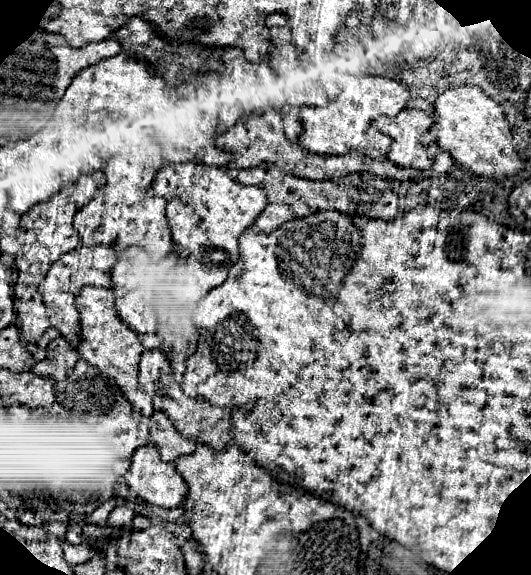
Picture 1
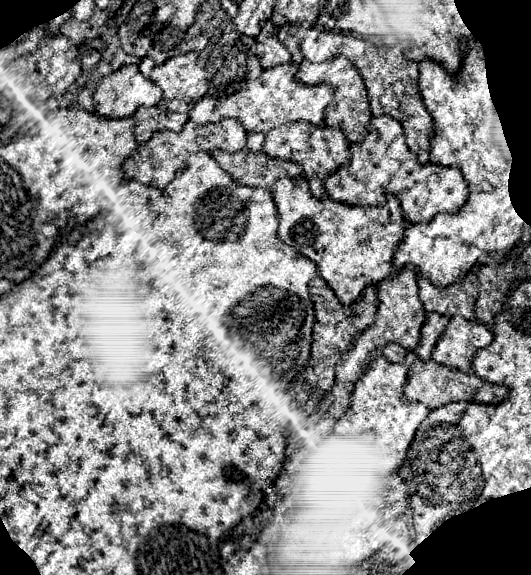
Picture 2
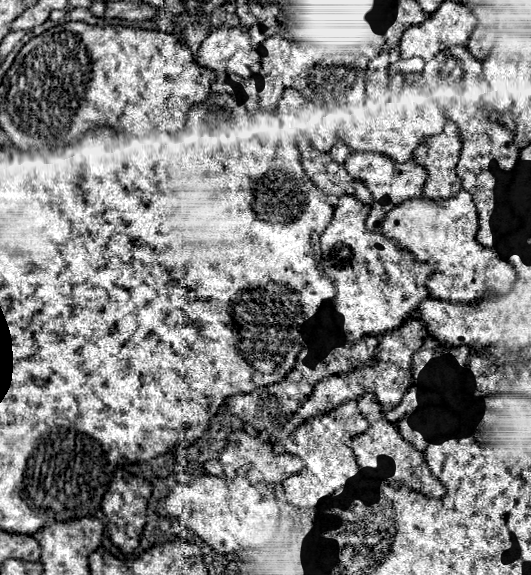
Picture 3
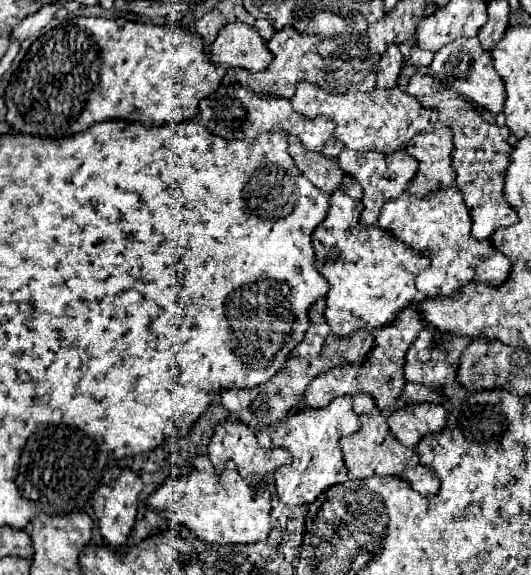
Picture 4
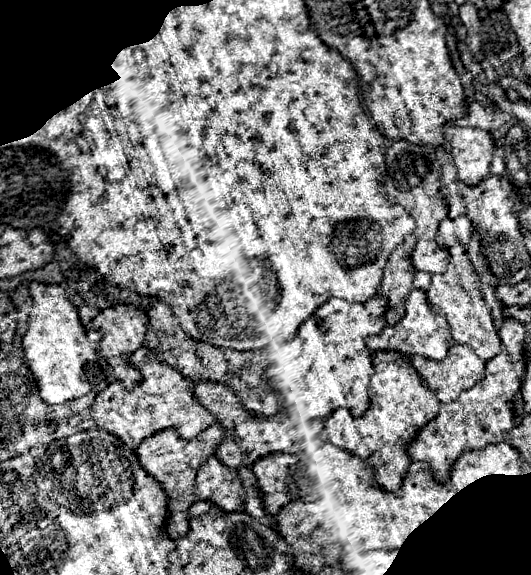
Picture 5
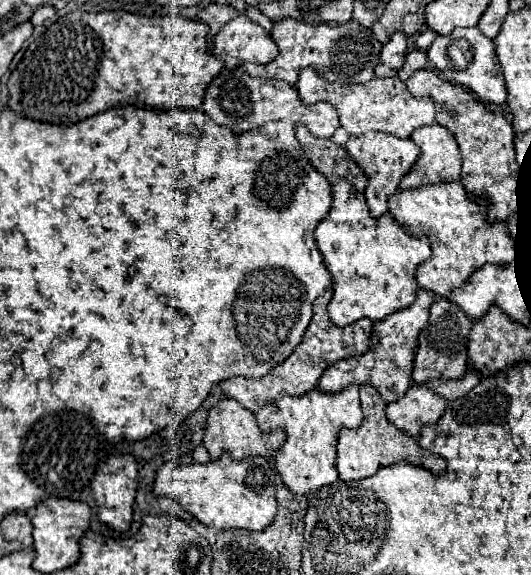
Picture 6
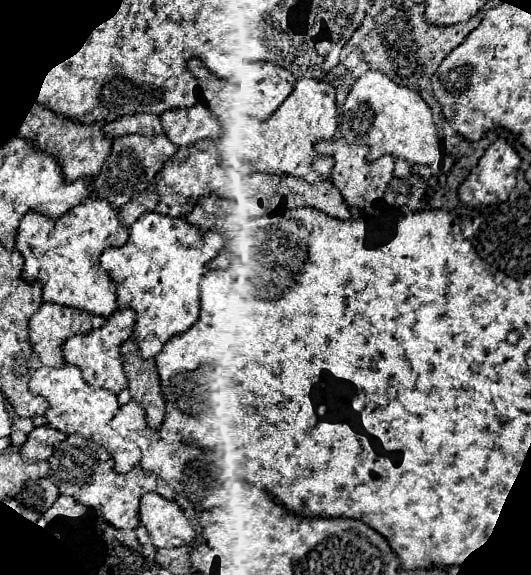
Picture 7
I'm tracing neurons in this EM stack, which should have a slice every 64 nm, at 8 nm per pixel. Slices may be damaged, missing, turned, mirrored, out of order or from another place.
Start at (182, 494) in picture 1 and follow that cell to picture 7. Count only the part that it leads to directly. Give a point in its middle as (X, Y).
(167, 526)

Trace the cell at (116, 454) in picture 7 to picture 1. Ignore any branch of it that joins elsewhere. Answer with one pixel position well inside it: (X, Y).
(113, 348)

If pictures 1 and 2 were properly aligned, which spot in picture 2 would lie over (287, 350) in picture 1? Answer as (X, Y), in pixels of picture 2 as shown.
(192, 270)

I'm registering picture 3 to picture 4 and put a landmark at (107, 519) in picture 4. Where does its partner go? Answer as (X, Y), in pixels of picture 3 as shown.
(116, 518)

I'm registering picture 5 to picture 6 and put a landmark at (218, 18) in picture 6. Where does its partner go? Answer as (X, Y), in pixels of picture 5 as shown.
(482, 119)

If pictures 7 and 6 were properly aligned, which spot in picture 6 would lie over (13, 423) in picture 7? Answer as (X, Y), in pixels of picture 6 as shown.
(428, 56)

